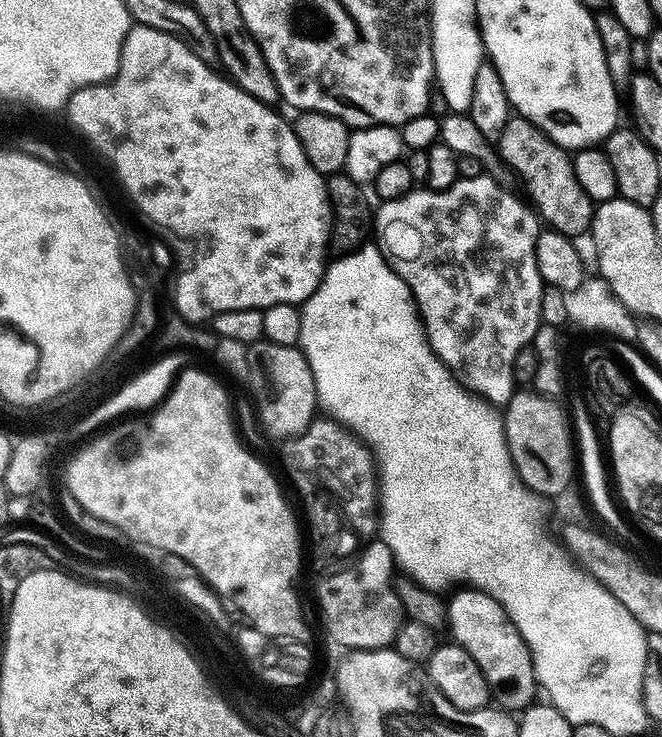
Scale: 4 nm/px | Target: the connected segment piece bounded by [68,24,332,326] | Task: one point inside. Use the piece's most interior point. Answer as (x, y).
(202, 156)

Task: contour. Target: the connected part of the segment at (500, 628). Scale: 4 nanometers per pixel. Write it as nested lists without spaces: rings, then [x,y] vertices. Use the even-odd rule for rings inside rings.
[[[460,590],[456,594],[446,604],[446,624],[449,629],[452,627],[451,639],[467,650],[474,662],[478,662],[489,689],[495,699],[497,696],[501,700],[501,705],[509,704],[504,706],[517,710],[529,707],[537,699],[538,681],[527,642],[516,631],[503,606],[493,597],[479,590]]]

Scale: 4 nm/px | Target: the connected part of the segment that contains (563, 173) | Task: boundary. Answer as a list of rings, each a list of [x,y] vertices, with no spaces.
[[[512,114],[500,132],[498,151],[507,167],[520,182],[524,182],[532,198],[531,205],[551,231],[579,238],[583,232],[585,235],[591,229],[594,201],[586,194],[586,190],[582,190],[582,186],[578,186],[578,178],[574,178],[569,149],[555,144],[537,124],[531,124],[526,117]]]

